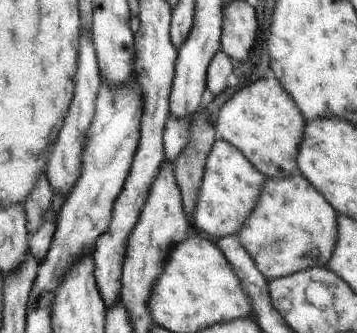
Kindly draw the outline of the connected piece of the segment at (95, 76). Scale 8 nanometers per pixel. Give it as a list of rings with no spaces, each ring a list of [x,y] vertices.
[[[82,28],[81,39],[79,39],[78,63],[75,77],[74,95],[69,105],[69,110],[63,126],[60,128],[57,140],[54,142],[52,152],[45,156],[48,160],[47,179],[54,192],[59,192],[65,200],[67,194],[80,180],[82,175],[82,155],[85,152],[86,139],[89,136],[90,127],[95,114],[95,103],[102,83],[101,73],[94,44],[89,31]]]

